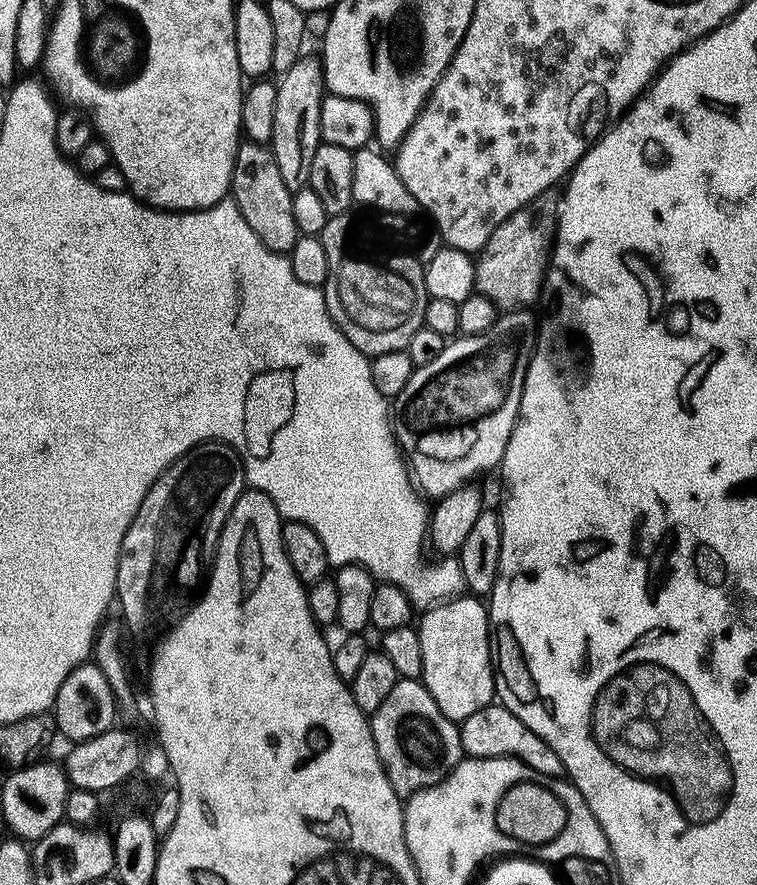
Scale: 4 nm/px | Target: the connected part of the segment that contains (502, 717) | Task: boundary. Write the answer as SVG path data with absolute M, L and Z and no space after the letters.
M493 702L459 725L458 744L463 755L468 758L514 759L530 766L530 770L555 780L565 775L562 758L558 758L558 754L554 754L554 750L550 750L543 738L534 734L526 722L522 722L522 718L510 714L510 710L499 702Z

